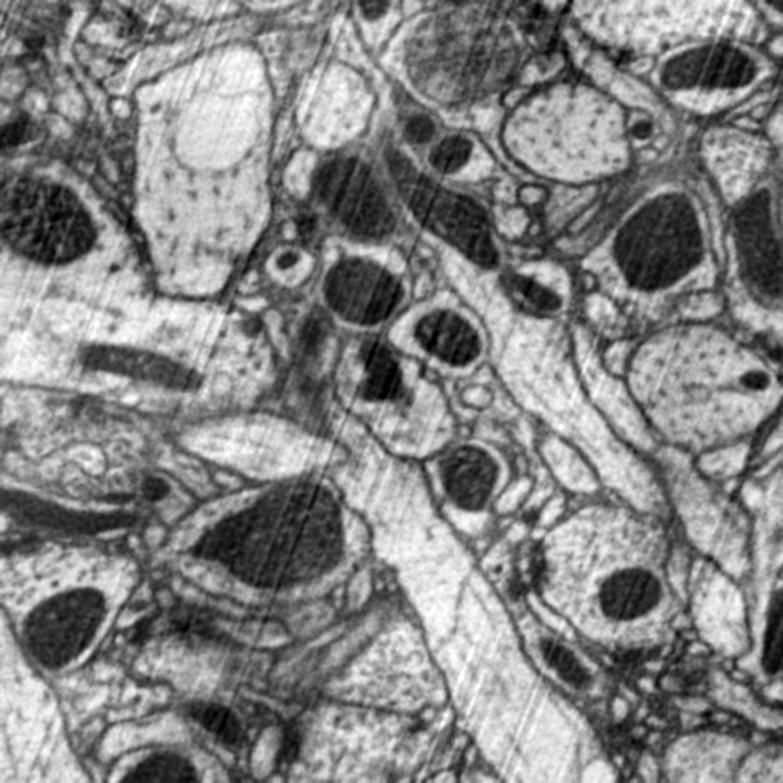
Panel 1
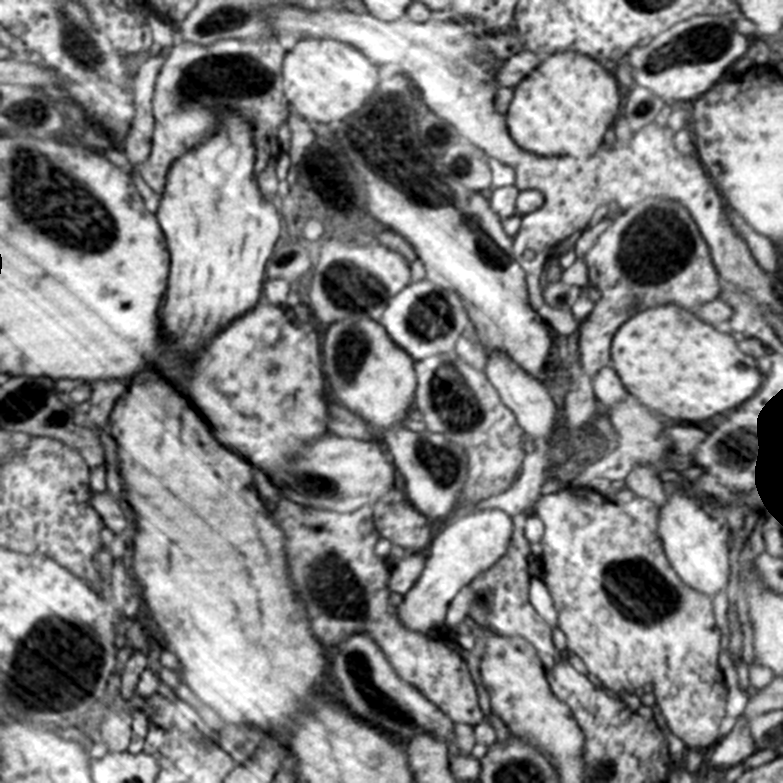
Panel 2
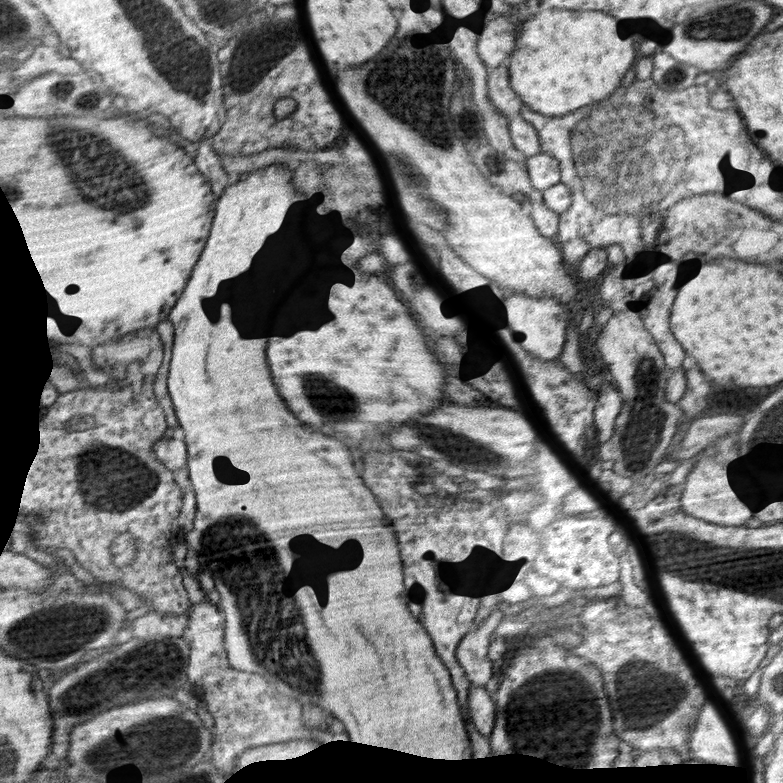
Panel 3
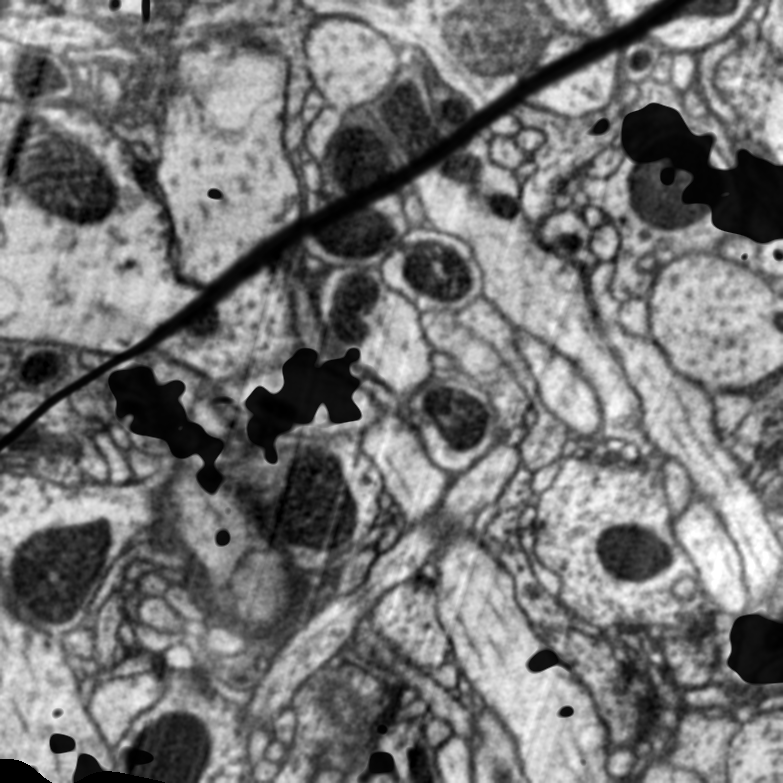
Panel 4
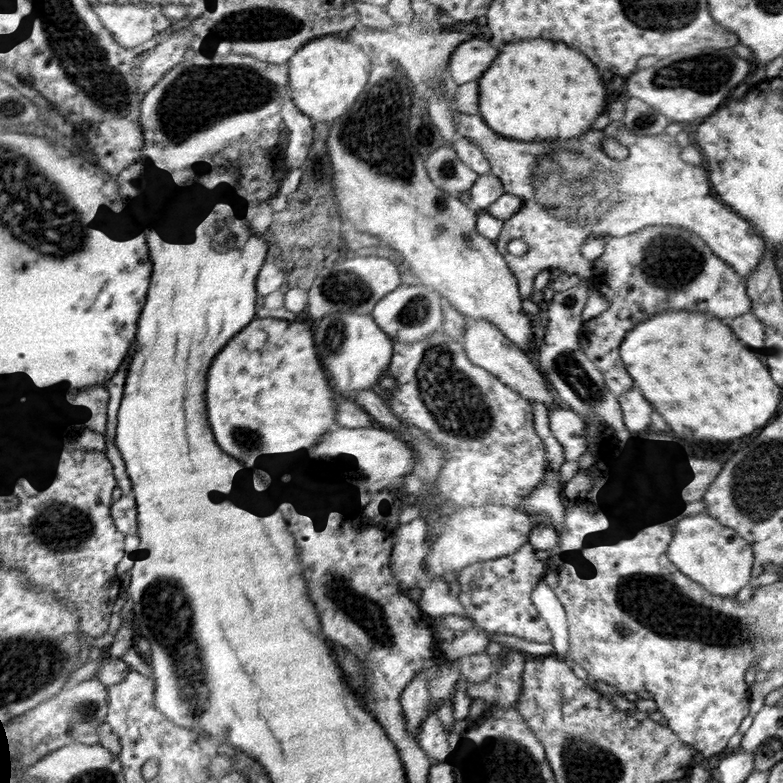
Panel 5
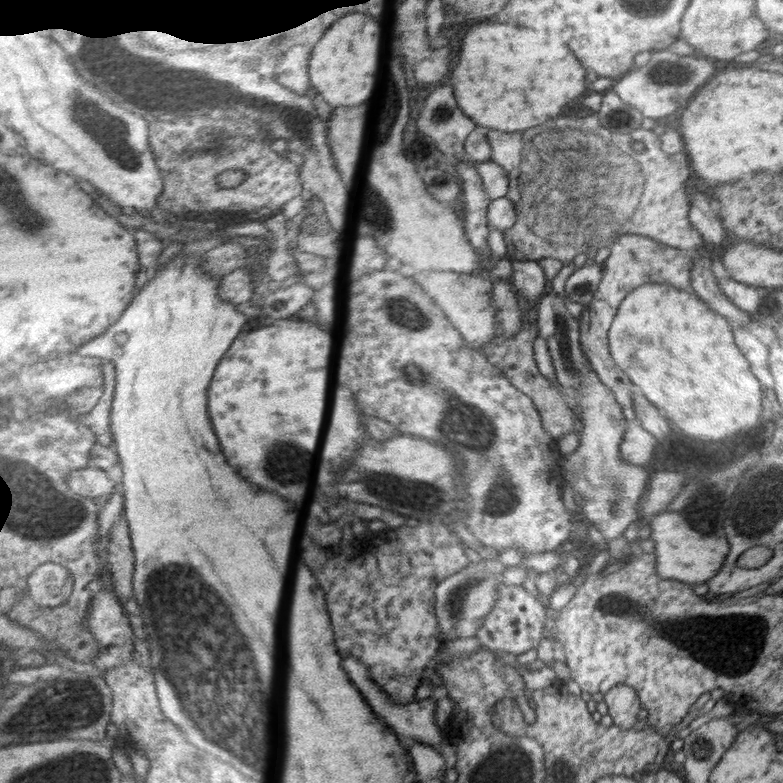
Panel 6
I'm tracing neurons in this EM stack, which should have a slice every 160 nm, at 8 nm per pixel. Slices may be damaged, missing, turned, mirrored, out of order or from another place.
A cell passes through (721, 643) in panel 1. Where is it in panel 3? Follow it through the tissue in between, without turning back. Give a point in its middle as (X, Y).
(718, 491)

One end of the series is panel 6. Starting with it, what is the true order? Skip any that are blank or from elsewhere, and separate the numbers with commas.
6, 3, 5, 2, 4, 1

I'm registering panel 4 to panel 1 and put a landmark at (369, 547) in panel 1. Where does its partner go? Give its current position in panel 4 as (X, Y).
(374, 501)

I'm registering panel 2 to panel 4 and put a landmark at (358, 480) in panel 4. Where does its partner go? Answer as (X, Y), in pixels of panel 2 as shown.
(356, 540)

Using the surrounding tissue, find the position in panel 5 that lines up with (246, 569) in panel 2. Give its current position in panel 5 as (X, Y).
(238, 555)

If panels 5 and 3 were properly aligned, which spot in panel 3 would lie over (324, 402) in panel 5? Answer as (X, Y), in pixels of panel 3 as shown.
(404, 361)

